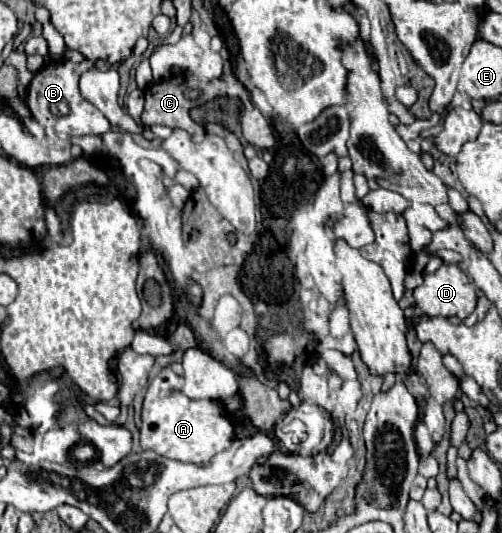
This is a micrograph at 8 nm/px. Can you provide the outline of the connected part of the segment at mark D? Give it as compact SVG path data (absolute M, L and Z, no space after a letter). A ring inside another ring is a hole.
M442 265L434 273L424 273L424 283L414 289L416 305L424 315L468 317L476 309L476 287L458 265Z

